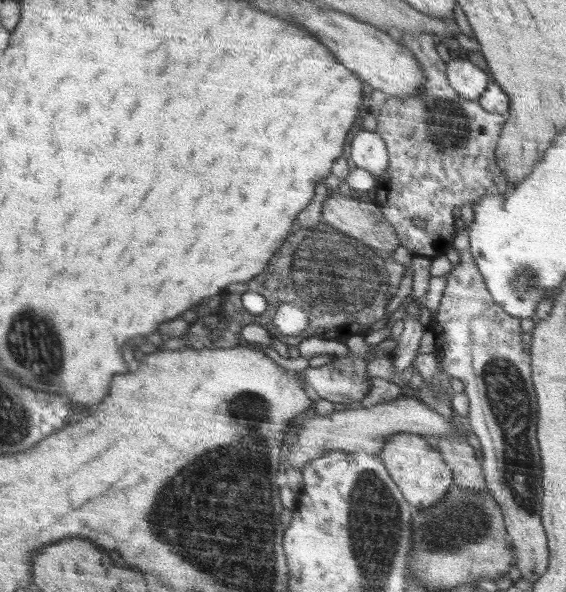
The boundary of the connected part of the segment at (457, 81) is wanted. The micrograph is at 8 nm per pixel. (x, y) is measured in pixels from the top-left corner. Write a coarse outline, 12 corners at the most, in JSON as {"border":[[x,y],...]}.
{"border":[[451,59],[447,75],[460,96],[476,102],[492,80],[487,68]]}

